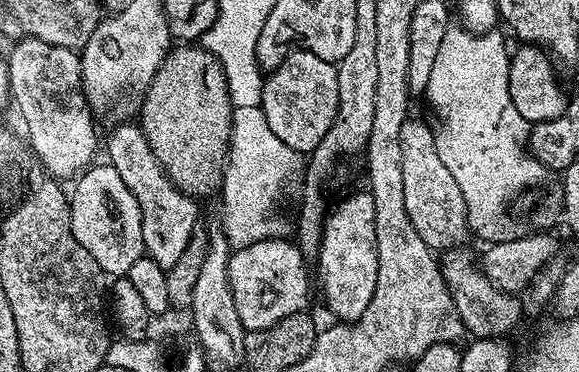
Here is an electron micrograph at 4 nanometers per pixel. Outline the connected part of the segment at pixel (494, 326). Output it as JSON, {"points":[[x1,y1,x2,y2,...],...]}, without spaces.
{"points":[[451,249,441,256,440,262,442,275,450,286,450,295,462,318,463,328,479,339,509,336,509,331,522,319,522,307,514,300,517,298,500,290,481,266,476,265,475,256,473,259,466,249]]}

